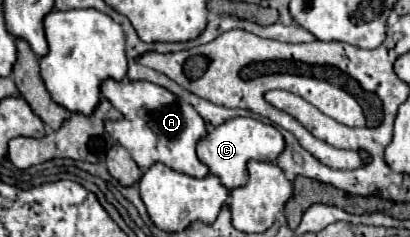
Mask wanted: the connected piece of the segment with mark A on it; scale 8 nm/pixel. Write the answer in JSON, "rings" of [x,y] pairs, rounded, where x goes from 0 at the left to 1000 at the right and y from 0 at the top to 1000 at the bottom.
{"rings":[[[256,333],[246,350],[246,392],[300,485],[300,502],[256,511],[256,553],[320,646],[349,730],[383,679],[485,755],[510,730],[476,646],[476,620],[485,586],[505,570],[505,544],[490,485],[461,435],[432,418],[417,384],[368,342]]]}

